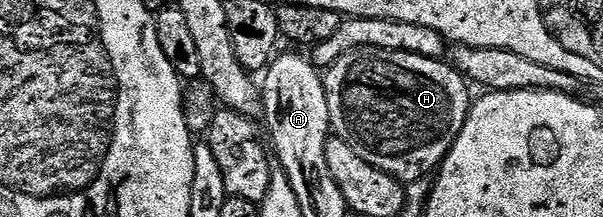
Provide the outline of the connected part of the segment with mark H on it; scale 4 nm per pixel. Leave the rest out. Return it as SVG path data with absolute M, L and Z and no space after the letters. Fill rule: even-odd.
M371 48L367 50L352 50L346 56L339 58L334 65L327 67L323 80L324 91L326 92L326 104L330 104L331 133L335 137L342 139L350 148L354 148L354 152L358 152L358 156L362 160L366 160L366 164L370 164L387 174L393 174L399 182L405 184L416 181L420 177L431 175L439 167L444 157L450 152L454 140L458 140L458 136L468 119L470 109L470 97L468 98L469 83L463 74L456 71L455 66L439 58L427 58L426 56L418 56L417 54L394 52L393 50L373 50Z

